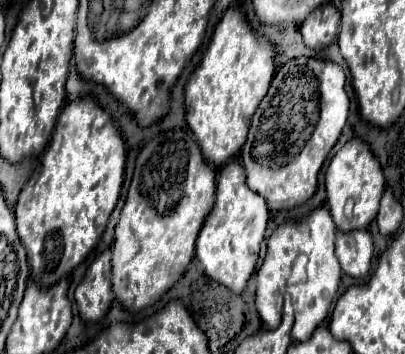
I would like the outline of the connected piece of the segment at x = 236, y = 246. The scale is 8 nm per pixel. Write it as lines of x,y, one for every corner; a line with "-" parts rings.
228,163
222,167
218,175
218,189
216,189
216,205
212,213
206,217
202,231
198,233
196,241
196,257
204,269
204,273
226,285
232,293
240,295
254,273
260,241
266,231
270,209
258,193
250,191
244,177
244,167
240,163

